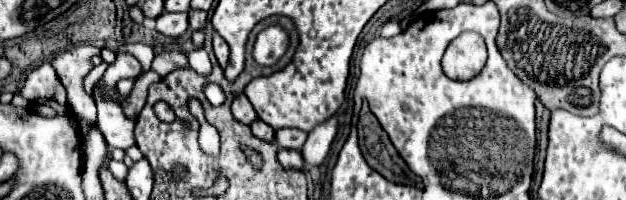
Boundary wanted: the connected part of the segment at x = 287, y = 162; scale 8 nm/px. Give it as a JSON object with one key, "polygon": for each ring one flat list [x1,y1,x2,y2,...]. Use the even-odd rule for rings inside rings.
{"polygon":[[280,150,278,160,284,168,296,168,296,170,304,168,304,158,298,150]]}

